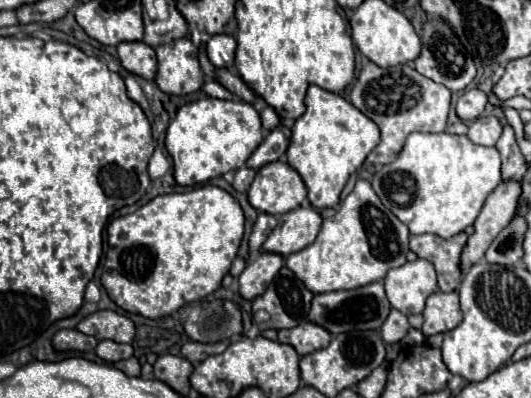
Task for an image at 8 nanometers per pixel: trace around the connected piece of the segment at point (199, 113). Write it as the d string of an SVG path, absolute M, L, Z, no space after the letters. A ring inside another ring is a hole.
M208 96L178 110L166 132L166 150L174 160L176 182L180 186L196 186L242 168L262 138L260 114L252 104Z

